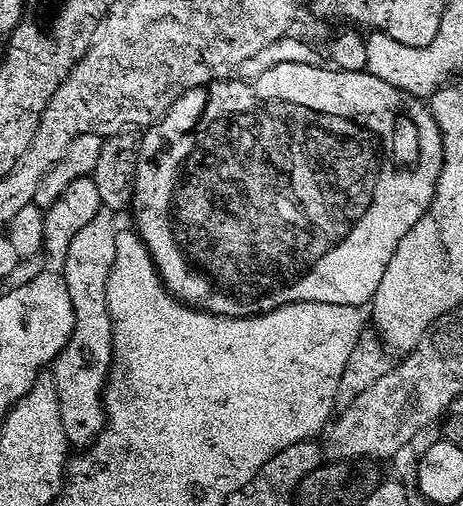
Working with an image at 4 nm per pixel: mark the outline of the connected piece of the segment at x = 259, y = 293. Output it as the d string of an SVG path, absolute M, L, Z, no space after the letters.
M289 61L258 77L214 81L205 90L206 106L194 125L194 133L186 133L186 108L191 98L184 96L172 103L161 123L149 126L143 132L146 134L141 134L132 225L148 247L166 289L182 304L225 317L255 317L257 313L267 313L297 301L369 306L376 295L376 287L380 287L380 279L384 279L384 267L388 267L396 247L400 247L400 239L404 239L404 235L420 223L424 211L428 211L436 195L442 166L442 133L430 113L429 104L423 98L392 87L392 83L384 83L384 79L371 73L349 73L337 67L321 69L320 66L318 63Z

